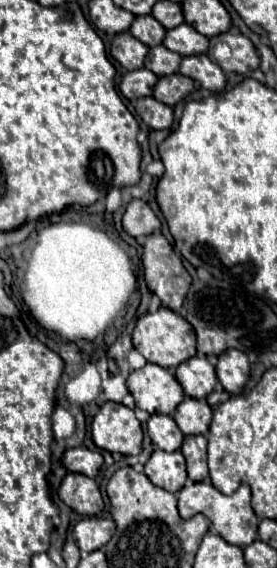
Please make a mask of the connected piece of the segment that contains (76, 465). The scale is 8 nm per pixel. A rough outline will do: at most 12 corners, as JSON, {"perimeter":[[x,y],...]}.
{"perimeter":[[87,447],[65,451],[63,465],[95,479],[103,465],[101,453]]}

